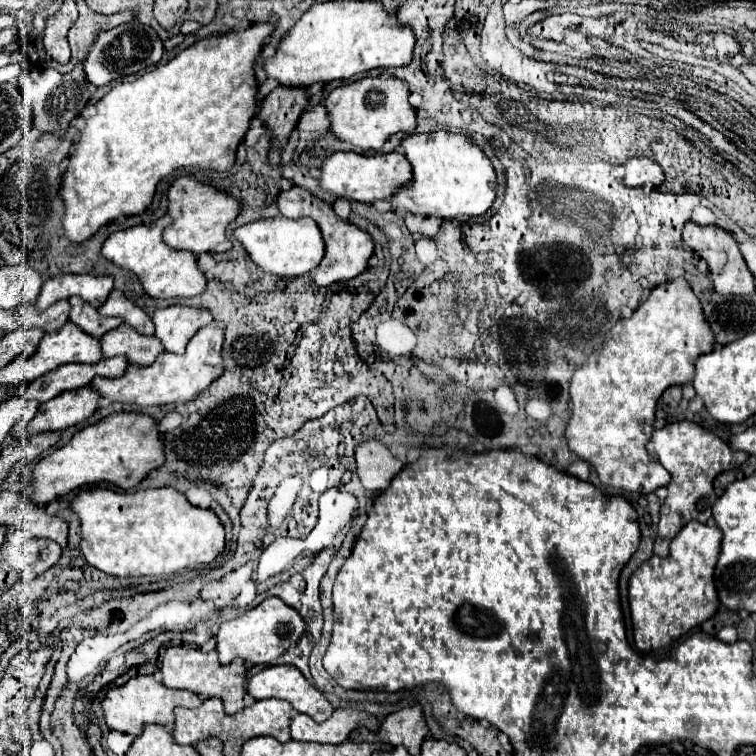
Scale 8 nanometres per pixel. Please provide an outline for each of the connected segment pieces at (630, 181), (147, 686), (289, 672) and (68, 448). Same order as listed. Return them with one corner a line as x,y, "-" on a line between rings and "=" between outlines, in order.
648,157
628,159
624,163
626,187
644,187
644,185
658,187
662,181
664,181
664,173
662,173
660,165
=
152,675
146,677
134,677
122,687
110,689
106,699
102,701
104,709
104,721
110,731
120,731
128,733
132,737
142,733
142,725
146,723
156,723
156,725
168,725
174,723
174,709
176,707
188,707
194,709
202,703
202,699
190,691
178,691
178,689
168,689
164,683
156,681
=
294,665
266,667
248,681
246,691
254,699
284,699
298,713
312,717
316,723
326,721
334,713
328,699
314,685
310,685
=
116,413
98,421
96,425
84,427
70,439
68,445
56,449
36,463
30,477
30,501
44,507
72,489
96,483
108,483
130,491
148,475
148,471
160,467
162,463
164,453
156,423
146,415

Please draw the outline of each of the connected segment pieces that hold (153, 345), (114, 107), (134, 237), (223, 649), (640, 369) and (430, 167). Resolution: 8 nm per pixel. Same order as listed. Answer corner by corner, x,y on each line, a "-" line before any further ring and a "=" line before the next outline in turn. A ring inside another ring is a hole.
120,325
118,329
112,329
102,337
102,355
104,357
126,357
128,365
146,367
150,365
158,353
162,351
162,345
156,337
144,337
136,333
130,325
=
262,23
240,33
214,35
196,41
166,65
156,65
136,81
114,85
96,103
96,113
86,119
86,127
80,131
80,139
74,143
68,169
62,177
62,227
64,237
70,243
82,243
90,239
102,225
108,225
118,217
144,213
152,203
158,181
176,169
200,167
228,171
234,165
236,147
244,139
250,119
256,115
254,63
260,55
264,39
272,33
272,29
272,25
=
164,215
150,225
136,225
126,231
112,233
102,245
102,257
110,263
134,273
144,287
144,293
154,299
178,299
196,297
206,289
206,277
196,265
196,257
186,251
174,251
162,241
162,231
170,225
170,217
=
268,597
258,607
248,609
246,613
240,613
234,619
220,623
216,633
216,653
222,665
232,663
234,659
244,659
254,665
274,663
286,649
298,643
304,629
306,625
298,615
298,611
290,609
278,597
=
674,279
674,281
668,281
668,283
662,283
658,287
654,287
648,295
648,299
644,303
640,303
640,307
632,313
632,317
628,319
620,319
616,323
616,327
610,329
610,333
606,335
606,341
604,341
604,347
596,353
596,355
590,355
590,359
574,373
572,377
572,383
570,383
570,401
572,401
572,417
568,421
568,427
566,427
566,441
568,441
568,449
572,453
576,453
580,459
588,461
596,473
598,473
598,479
604,487
610,487
610,489
618,489
618,491
626,491
626,493
652,493
656,491
658,487
664,487
668,481
670,481
670,473
654,459
648,455
646,451
646,443
650,441
652,437
652,421
654,421
654,413
656,413
656,401
658,397
672,385
684,385
684,383
690,383
692,377
694,377
694,361
712,351
712,345
714,345
714,335
704,319
704,313
702,313
702,305
698,301
698,297
692,293
690,285
684,281
684,279
=
436,131
436,133
412,133
402,139
402,149
412,165
412,181
402,185
392,197
392,209
396,213
412,213
438,219
474,219
484,215
496,197
496,173
490,159
472,145
464,135

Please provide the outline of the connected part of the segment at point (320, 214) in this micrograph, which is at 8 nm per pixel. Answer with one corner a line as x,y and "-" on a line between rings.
292,187
290,191
282,191
276,199
276,205
278,205
278,211
280,215
288,217
288,219
302,219
302,217
310,217
316,221
316,225
320,227
322,231
322,237
324,237
324,245
326,245
326,255
322,259
322,263
312,271
312,281
318,285
318,287
328,287
332,283
338,283
338,281
348,281
348,279
354,279
356,275
360,275
366,265
368,265
368,259
372,257
372,251
374,251
374,243
370,239
370,235
354,225
350,225
348,221
340,221
336,217
336,213
332,211
332,207
324,201
320,201
318,197
310,195
306,189
302,187

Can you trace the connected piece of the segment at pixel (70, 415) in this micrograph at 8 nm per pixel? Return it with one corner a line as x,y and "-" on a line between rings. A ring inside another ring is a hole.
90,387
76,389
74,393
62,393
62,397
54,397
54,401
46,401
46,405
38,407
34,419
24,427
24,433
64,431
88,419
96,411
98,399
98,393

